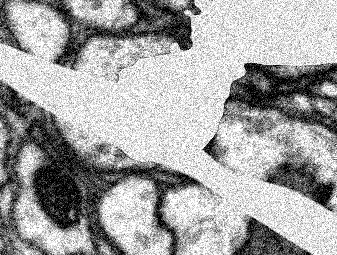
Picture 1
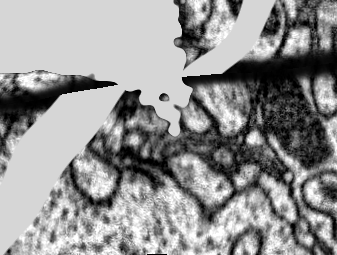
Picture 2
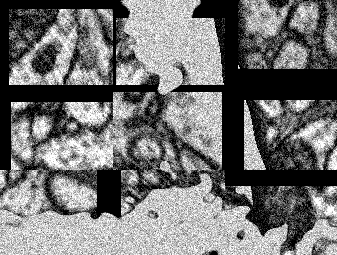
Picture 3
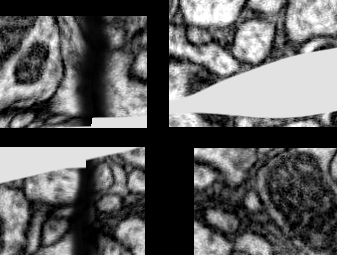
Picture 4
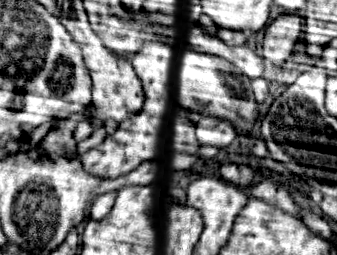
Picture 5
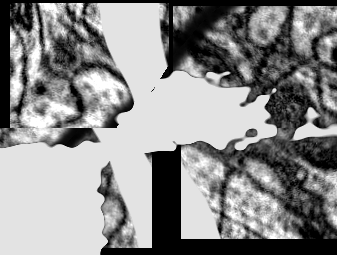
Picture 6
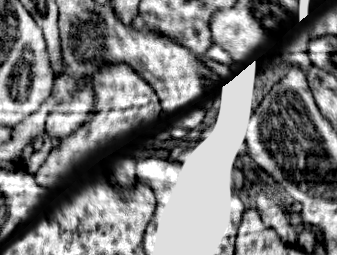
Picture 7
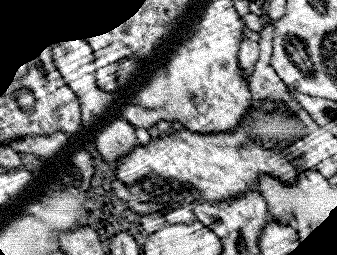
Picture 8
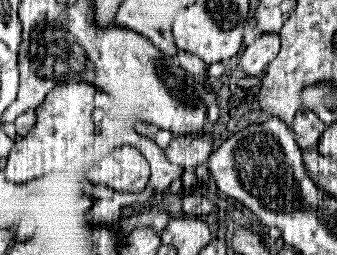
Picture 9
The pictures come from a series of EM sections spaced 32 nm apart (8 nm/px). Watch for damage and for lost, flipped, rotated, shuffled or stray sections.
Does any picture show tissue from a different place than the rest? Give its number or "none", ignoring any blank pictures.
1

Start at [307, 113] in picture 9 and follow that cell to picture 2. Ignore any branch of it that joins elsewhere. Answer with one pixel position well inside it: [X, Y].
[325, 90]

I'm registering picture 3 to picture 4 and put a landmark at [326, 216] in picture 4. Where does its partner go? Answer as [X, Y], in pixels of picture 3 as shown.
[294, 207]

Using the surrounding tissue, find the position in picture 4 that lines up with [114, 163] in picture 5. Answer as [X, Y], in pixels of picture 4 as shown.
[49, 192]

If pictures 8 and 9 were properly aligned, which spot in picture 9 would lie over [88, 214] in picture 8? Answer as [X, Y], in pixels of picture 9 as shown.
[254, 112]

